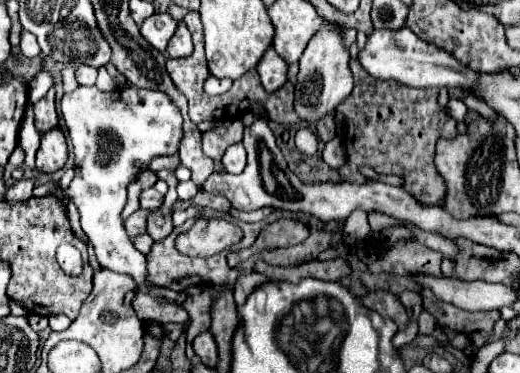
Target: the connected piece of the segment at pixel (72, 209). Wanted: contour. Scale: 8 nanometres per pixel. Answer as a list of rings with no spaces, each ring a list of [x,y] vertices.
[[[69,203],[69,205],[67,205],[67,211],[69,211],[69,221],[71,221],[73,233],[79,235],[83,241],[87,241],[85,235],[83,235],[83,229],[81,229],[81,225],[79,225],[79,211],[77,211],[77,207],[75,207],[73,203]]]

